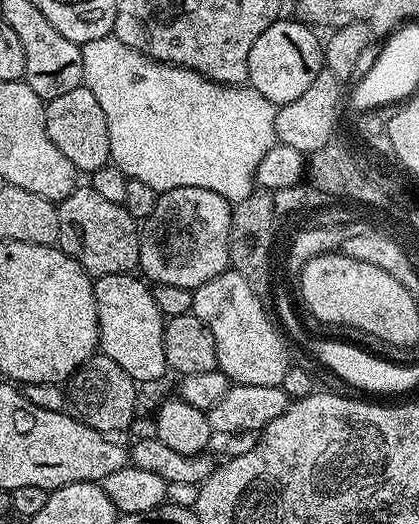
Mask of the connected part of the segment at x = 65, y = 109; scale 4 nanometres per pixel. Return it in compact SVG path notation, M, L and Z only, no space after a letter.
M79 86L60 97L48 100L46 104L46 131L57 149L72 161L78 172L90 173L110 162L108 119L89 89Z

